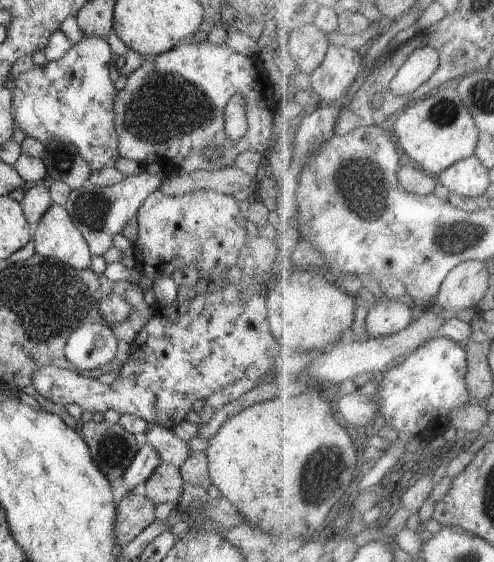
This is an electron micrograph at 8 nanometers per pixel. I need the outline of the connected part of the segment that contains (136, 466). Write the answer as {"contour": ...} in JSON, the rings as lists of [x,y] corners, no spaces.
{"contour":[[[142,440],[140,442],[141,445],[138,452],[134,455],[134,458],[122,475],[128,491],[138,490],[152,476],[152,473],[161,463],[157,450],[151,444]]]}

